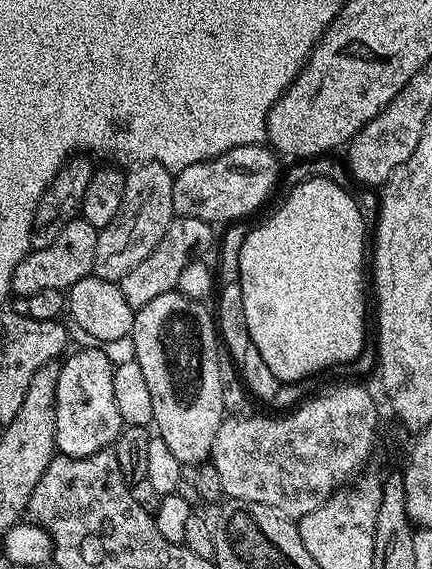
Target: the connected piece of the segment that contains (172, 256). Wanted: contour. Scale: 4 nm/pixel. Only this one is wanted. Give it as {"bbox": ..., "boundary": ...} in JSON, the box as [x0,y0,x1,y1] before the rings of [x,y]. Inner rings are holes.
{"bbox":[120,215,215,310],"boundary":[[[174,215],[173,220],[167,226],[167,234],[163,234],[163,238],[159,238],[159,244],[155,250],[139,262],[120,283],[127,304],[136,310],[159,297],[160,294],[174,291],[185,267],[198,254],[205,254],[201,252],[207,251],[212,246],[213,232],[215,232],[214,225],[203,222],[199,218]]]}

